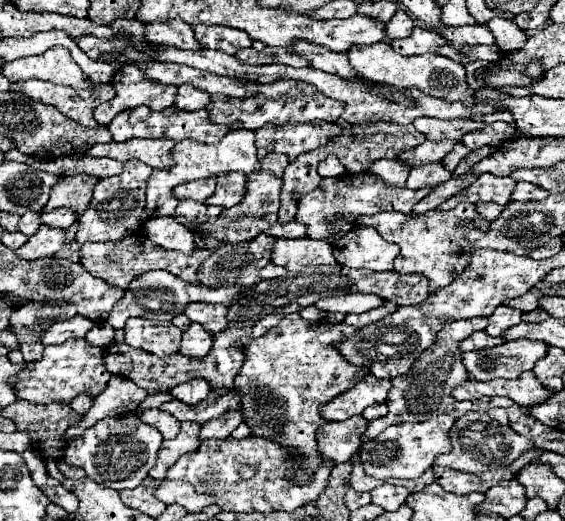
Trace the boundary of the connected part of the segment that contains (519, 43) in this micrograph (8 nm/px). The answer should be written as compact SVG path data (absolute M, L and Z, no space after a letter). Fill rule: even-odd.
M492 18L490 22L486 22L486 26L490 26L490 32L494 34L494 38L498 42L498 48L502 52L520 50L526 44L526 34L512 20Z

